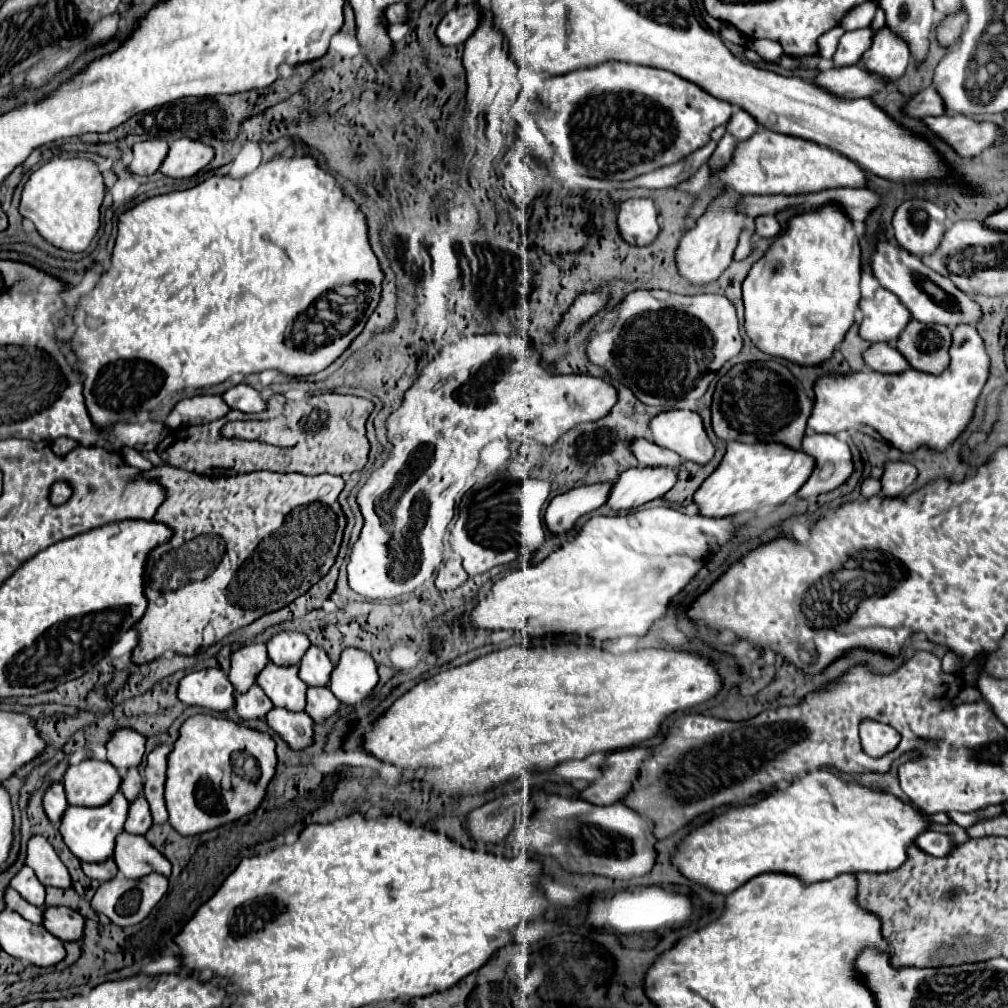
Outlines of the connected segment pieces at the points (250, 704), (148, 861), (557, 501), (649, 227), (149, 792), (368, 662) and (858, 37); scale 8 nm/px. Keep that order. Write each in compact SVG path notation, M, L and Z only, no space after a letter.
M253 686L251 692L237 694L235 698L235 712L243 720L263 720L271 708L271 700L259 686Z
M121 832L115 846L115 858L119 872L129 880L139 880L153 872L161 876L171 876L169 860L157 852L143 836L133 836Z
M611 484L579 486L551 500L545 512L545 524L551 534L567 534L579 516L603 506L609 498Z
M629 198L619 204L617 214L619 234L637 246L651 244L659 234L657 210L649 198Z
M157 746L147 756L147 768L145 768L145 788L143 794L151 806L153 824L165 824L167 822L167 808L163 800L163 788L167 780L167 756L171 748L169 746Z
M347 648L331 672L329 688L347 706L357 706L371 696L379 682L375 660L357 648Z
M863 28L863 30L851 30L845 32L839 48L833 56L833 66L851 66L851 64L859 64L863 52L871 46L871 36L873 30L871 28Z

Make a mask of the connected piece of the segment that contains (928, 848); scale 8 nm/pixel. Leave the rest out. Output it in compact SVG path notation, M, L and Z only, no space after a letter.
M933 830L923 832L923 834L915 840L915 846L919 846L919 848L925 850L925 852L929 852L931 856L947 856L947 854L951 854L951 850L955 848L953 844L955 844L955 840L953 840L951 834L933 832Z

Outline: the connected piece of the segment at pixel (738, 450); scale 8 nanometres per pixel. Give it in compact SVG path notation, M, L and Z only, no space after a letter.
M735 440L735 442L727 444L727 452L725 452L719 468L695 492L695 504L699 506L699 512L703 516L713 516L713 518L733 516L733 514L759 510L763 506L783 504L789 496L799 492L799 488L807 482L807 478L811 476L813 470L815 470L815 460L801 450L791 450L783 444L743 444L743 442Z

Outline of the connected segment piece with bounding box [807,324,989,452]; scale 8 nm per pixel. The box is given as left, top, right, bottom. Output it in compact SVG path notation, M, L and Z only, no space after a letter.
M963 324L955 328L949 352L951 364L939 376L929 376L915 368L901 374L861 370L821 376L815 382L815 406L807 424L815 432L829 434L855 428L883 438L903 452L915 452L921 446L937 452L947 450L971 424L977 400L989 378L987 350L975 326Z

